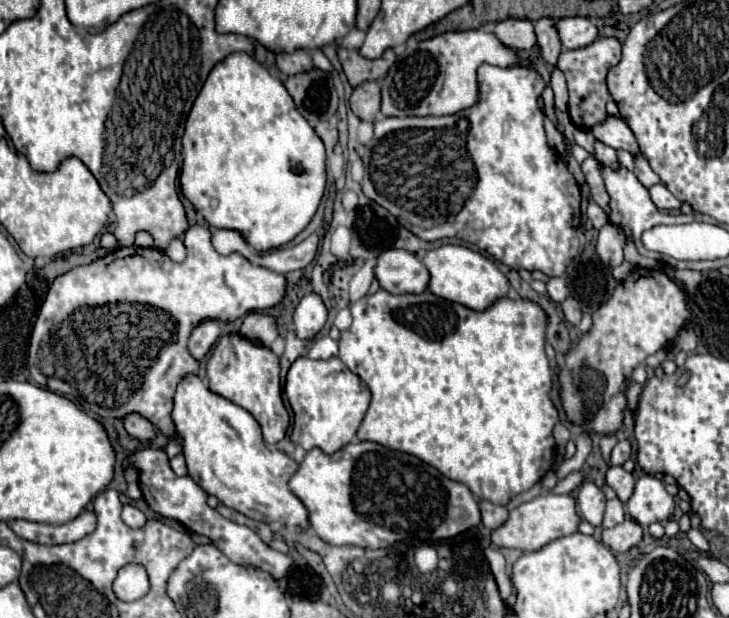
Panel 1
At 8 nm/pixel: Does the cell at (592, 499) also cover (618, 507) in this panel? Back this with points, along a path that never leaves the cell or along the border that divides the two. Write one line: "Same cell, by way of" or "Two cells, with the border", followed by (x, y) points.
Two cells, with the border (600, 529), (603, 522), (607, 501)

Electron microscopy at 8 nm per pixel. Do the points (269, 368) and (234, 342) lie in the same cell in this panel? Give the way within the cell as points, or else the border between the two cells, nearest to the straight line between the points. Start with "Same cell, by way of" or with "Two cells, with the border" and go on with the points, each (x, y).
Same cell, by way of (255, 356)

